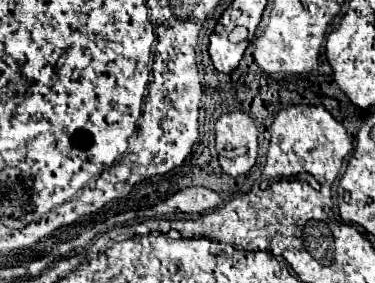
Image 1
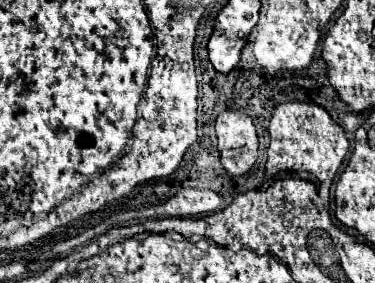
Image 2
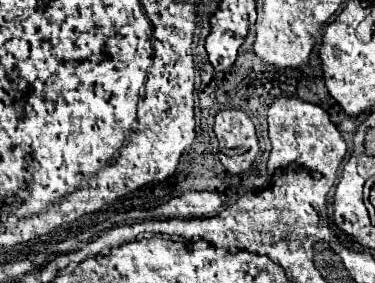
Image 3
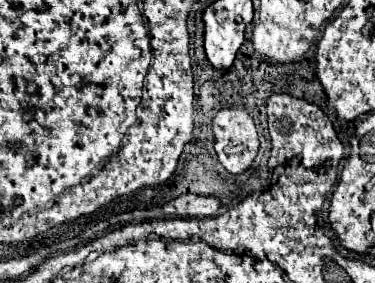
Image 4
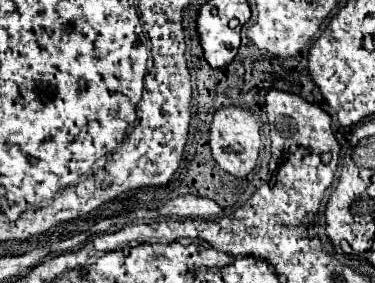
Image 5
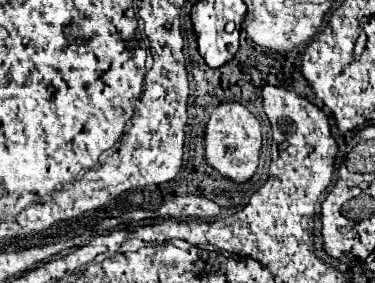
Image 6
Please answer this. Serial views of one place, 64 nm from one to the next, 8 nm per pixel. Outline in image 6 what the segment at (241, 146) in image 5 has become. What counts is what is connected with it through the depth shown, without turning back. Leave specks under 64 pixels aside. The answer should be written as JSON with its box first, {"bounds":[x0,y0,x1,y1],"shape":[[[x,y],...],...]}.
{"bounds":[204,102,271,187],"shape":[[[226,102],[226,104],[220,104],[214,108],[214,112],[208,118],[206,132],[204,132],[204,160],[220,176],[242,184],[242,182],[248,182],[256,172],[256,176],[262,180],[260,187],[267,181],[271,163],[271,125],[269,120],[266,125],[258,121],[256,112],[244,108],[240,102]]]}

